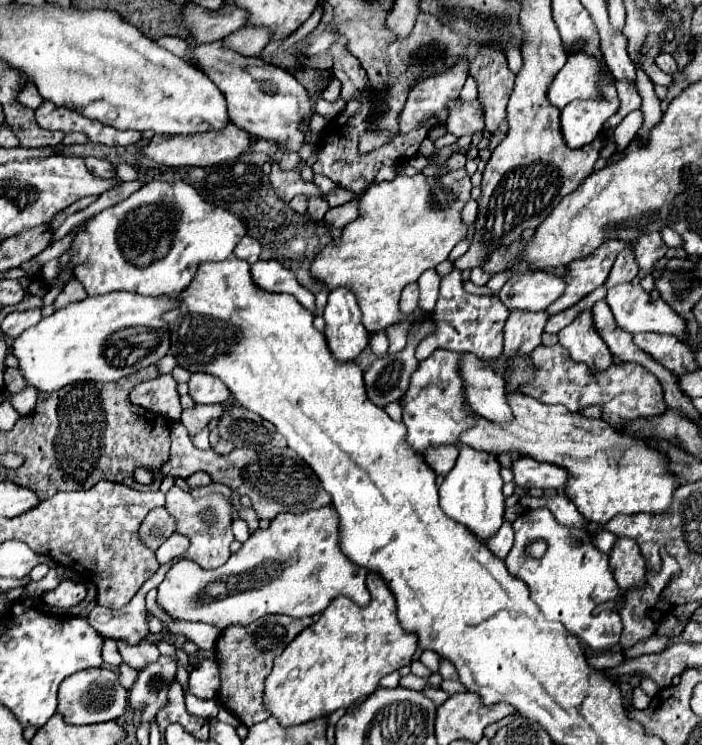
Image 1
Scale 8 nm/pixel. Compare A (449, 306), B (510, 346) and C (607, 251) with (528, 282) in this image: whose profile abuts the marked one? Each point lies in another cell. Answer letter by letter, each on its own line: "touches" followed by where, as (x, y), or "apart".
A: touches (502, 302)
B: touches (527, 310)
C: touches (561, 294)

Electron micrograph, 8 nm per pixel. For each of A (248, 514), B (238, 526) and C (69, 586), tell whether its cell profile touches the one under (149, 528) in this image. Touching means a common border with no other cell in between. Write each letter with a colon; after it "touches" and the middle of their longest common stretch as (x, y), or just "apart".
A: apart
B: apart
C: apart

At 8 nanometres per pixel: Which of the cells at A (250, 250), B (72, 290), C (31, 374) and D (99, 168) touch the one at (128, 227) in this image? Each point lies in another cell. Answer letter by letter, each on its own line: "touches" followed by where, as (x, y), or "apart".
A: touches (237, 244)
B: touches (81, 284)
C: touches (134, 292)
D: apart

